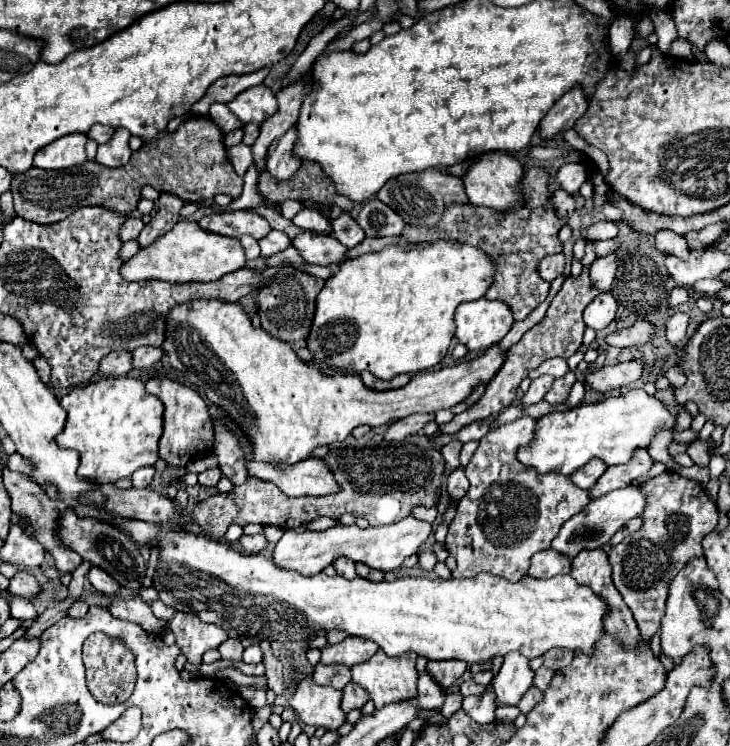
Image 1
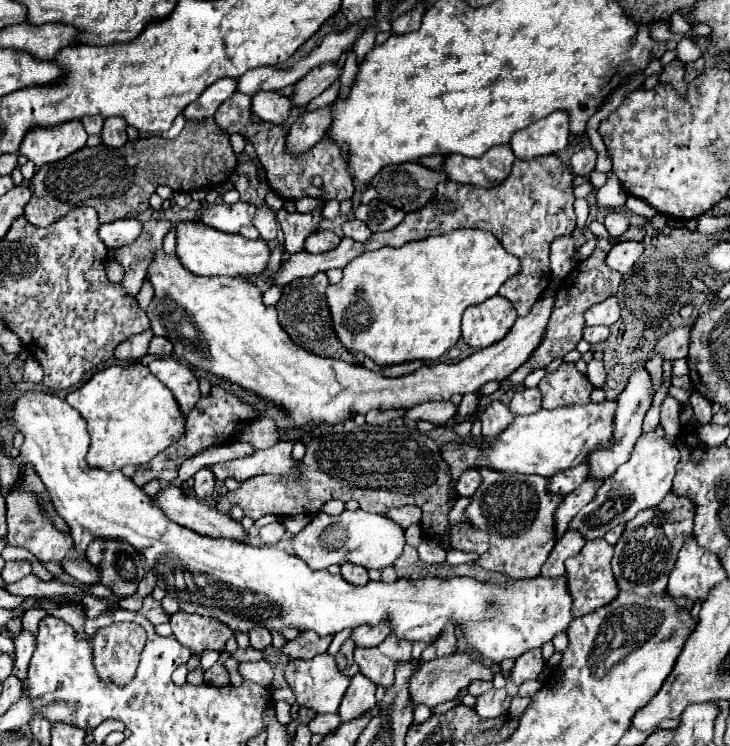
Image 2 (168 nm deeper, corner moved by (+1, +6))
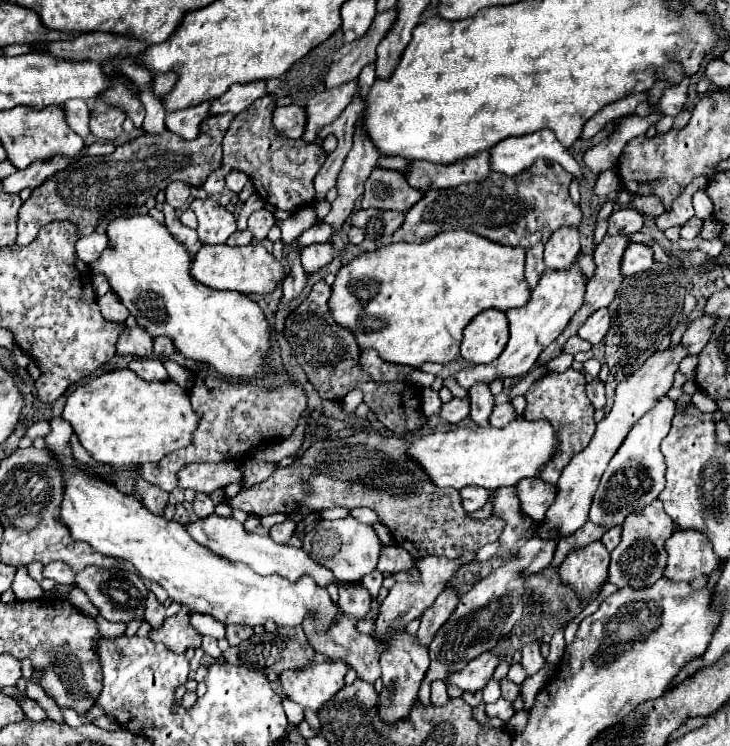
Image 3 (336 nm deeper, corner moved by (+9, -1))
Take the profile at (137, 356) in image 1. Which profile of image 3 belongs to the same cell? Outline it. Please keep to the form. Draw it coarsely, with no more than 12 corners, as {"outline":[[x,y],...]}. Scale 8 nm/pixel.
{"outline":[[157,337],[153,345],[153,355],[167,359],[175,353],[171,339]]}

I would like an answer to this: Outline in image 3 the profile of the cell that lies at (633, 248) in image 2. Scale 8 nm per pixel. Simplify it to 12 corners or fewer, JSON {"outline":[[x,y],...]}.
{"outline":[[629,243],[621,259],[621,275],[647,271],[651,247]]}

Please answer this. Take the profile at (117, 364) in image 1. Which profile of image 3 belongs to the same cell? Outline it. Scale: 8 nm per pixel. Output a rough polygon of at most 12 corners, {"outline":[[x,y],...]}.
{"outline":[[136,319],[117,341],[117,355],[153,355],[153,337]]}

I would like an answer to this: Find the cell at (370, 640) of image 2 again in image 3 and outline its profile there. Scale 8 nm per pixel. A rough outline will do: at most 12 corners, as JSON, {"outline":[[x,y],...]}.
{"outline":[[423,557],[421,581],[395,583],[379,607],[373,637],[405,629],[473,561]]}

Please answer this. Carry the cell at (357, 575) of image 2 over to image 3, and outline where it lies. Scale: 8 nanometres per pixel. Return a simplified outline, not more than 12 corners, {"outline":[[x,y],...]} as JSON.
{"outline":[[361,581],[339,585],[339,607],[363,619],[371,595]]}

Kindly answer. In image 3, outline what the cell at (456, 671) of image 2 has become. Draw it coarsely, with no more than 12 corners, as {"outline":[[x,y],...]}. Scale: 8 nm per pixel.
{"outline":[[481,653],[461,671],[449,673],[445,685],[481,691],[499,659]]}

